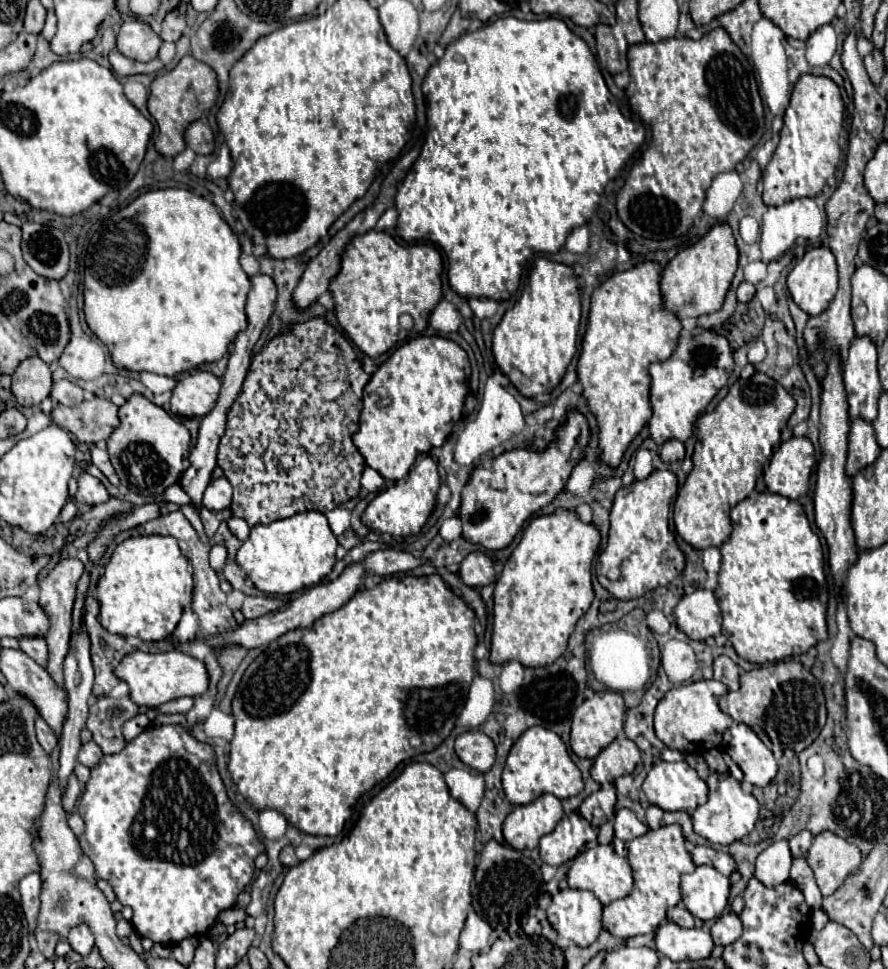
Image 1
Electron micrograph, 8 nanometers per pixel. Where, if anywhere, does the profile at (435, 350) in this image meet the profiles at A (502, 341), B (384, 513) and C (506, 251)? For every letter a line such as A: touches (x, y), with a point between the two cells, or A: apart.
A: apart
B: touches (411, 466)
C: apart

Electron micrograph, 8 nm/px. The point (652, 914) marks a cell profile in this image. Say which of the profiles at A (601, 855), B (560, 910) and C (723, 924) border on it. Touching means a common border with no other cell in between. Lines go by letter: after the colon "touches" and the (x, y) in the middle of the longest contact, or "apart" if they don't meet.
A: touches (631, 890)
B: touches (601, 918)
C: apart

